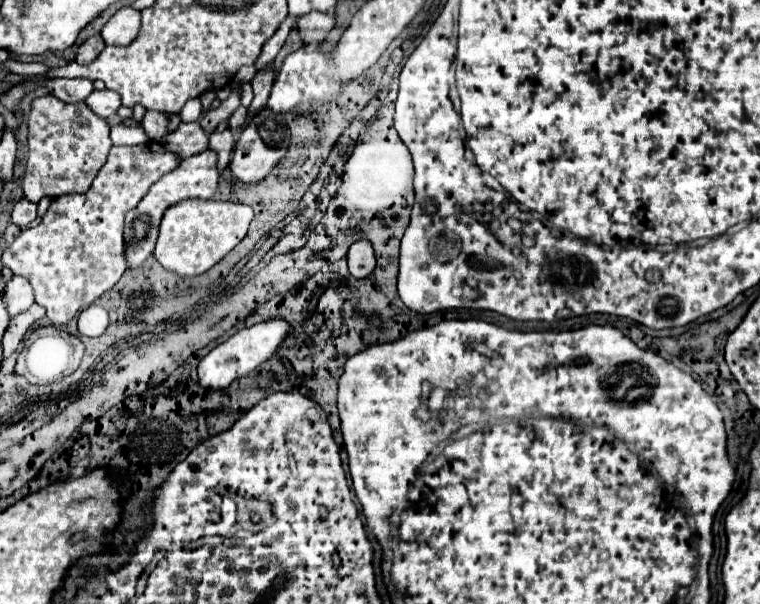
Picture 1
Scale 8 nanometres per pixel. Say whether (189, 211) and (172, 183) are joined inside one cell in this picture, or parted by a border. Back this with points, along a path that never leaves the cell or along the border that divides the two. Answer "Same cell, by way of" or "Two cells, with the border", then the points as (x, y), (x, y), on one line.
Two cells, with the border (153, 256), (160, 223), (167, 208), (182, 201), (190, 201), (190, 199), (213, 198)

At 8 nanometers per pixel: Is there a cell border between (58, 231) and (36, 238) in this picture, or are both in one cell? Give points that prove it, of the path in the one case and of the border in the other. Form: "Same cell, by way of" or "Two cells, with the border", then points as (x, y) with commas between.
Same cell, by way of (49, 238)

